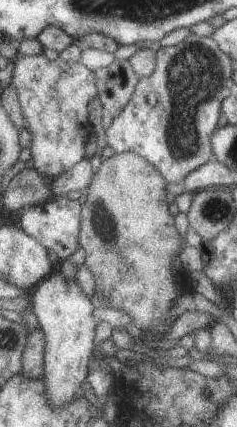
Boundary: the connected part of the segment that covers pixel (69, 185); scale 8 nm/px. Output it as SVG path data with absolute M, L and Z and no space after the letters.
M88 158L72 166L68 172L62 176L51 180L52 192L54 196L63 196L72 191L82 191L83 188L89 188L95 178L97 166L90 162Z

